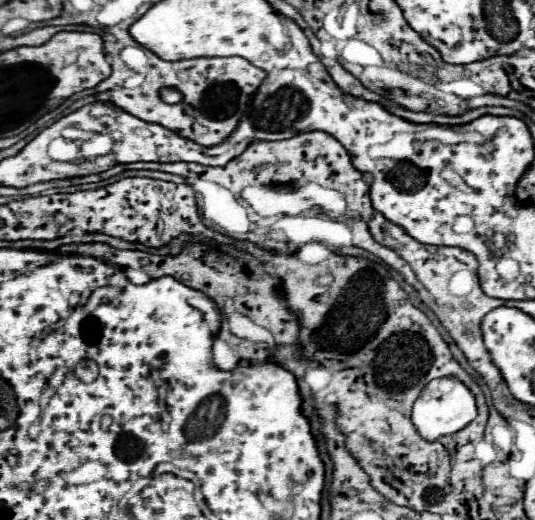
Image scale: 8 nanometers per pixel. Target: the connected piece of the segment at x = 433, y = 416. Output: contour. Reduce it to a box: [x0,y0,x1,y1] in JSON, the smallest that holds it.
[412,376,476,442]

